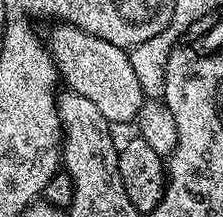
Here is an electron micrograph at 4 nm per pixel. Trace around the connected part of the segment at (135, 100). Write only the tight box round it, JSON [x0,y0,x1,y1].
[47,23,147,126]

